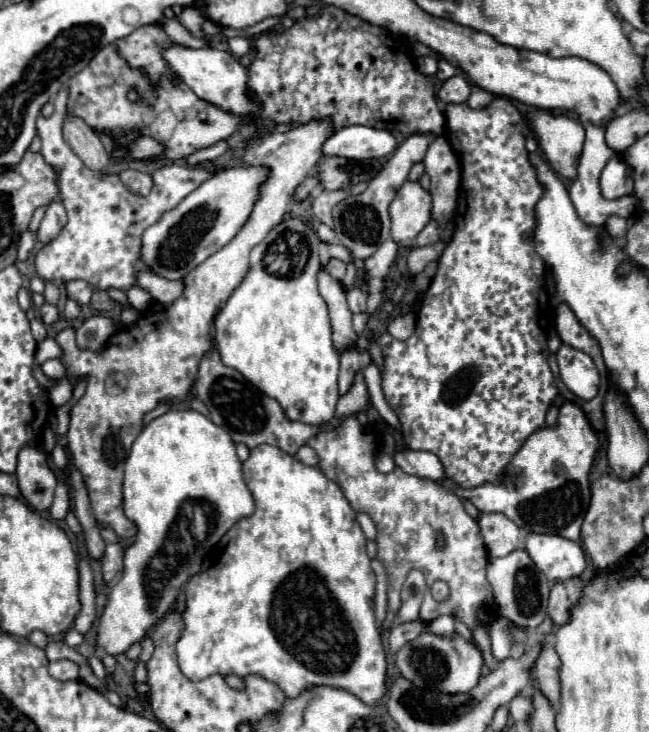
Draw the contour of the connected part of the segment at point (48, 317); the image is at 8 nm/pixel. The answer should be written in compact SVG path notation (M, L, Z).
M45 303L41 309L39 309L39 315L41 315L41 319L43 319L43 323L55 323L57 319L59 319L59 309L55 307L55 305L49 305L49 303Z

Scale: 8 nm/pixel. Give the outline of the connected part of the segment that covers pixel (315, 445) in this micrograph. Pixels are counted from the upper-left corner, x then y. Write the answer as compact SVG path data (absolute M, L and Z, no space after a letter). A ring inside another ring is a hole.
M357 415L345 417L339 427L331 431L319 431L307 441L307 445L317 453L323 475L343 489L353 509L367 513L377 525L377 559L381 559L387 569L389 609L393 613L401 609L401 585L407 573L411 569L419 569L425 573L427 585L443 579L451 587L449 601L445 603L437 603L429 591L425 593L419 621L431 623L439 615L453 615L471 631L493 621L495 601L485 579L485 543L477 521L465 511L459 497L449 495L449 489L433 483L431 479L417 479L415 475L405 473L401 467L395 467L391 473L379 473L375 467L375 455L379 449L377 433L373 429L359 427ZM439 537L445 539L443 549L437 549Z

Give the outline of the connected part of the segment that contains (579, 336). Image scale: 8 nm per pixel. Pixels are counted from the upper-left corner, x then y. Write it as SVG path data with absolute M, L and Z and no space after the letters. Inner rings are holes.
M561 303L557 307L557 333L565 345L571 345L579 351L585 351L595 361L599 373L603 377L607 375L607 369L605 369L603 359L601 359L601 349L597 347L597 341L585 331L585 327L581 327L577 317L569 309L569 305L565 305L565 303Z

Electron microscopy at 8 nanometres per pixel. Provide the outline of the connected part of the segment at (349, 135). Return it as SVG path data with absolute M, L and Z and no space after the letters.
M351 125L333 133L325 141L325 155L347 159L381 159L395 151L397 139L387 129Z

